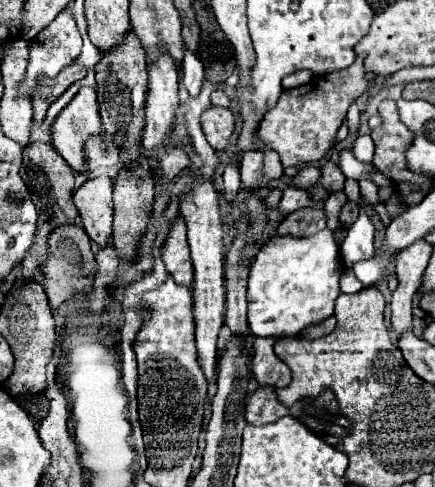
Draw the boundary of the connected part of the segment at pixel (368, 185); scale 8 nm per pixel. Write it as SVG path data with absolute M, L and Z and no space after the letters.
M360 179L360 195L370 209L374 209L378 203L382 203L378 187L370 179Z

